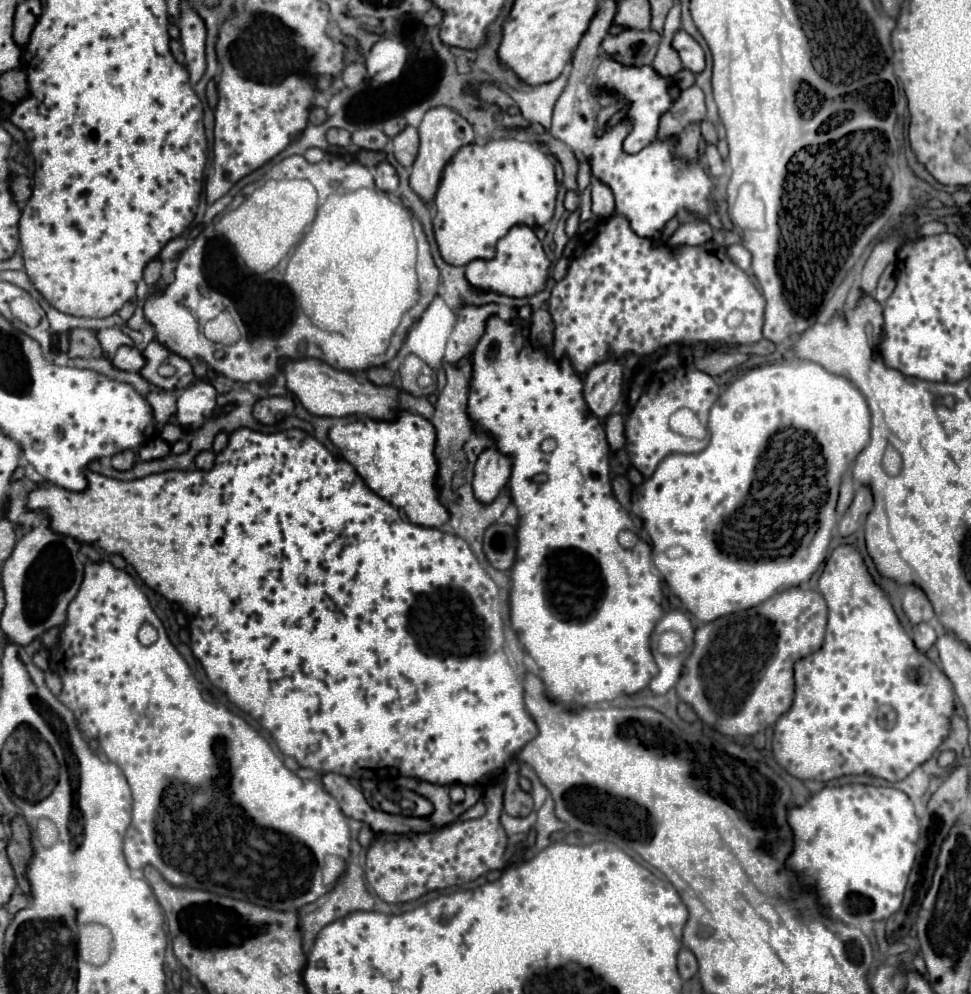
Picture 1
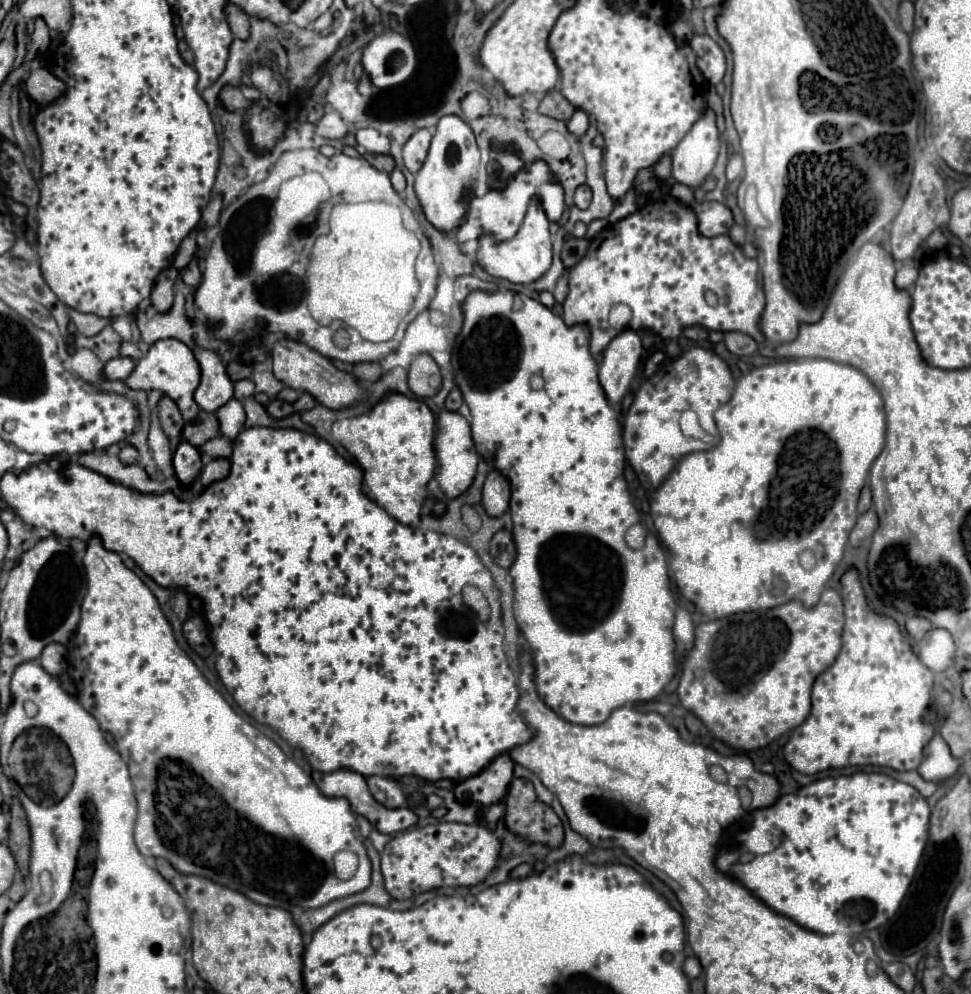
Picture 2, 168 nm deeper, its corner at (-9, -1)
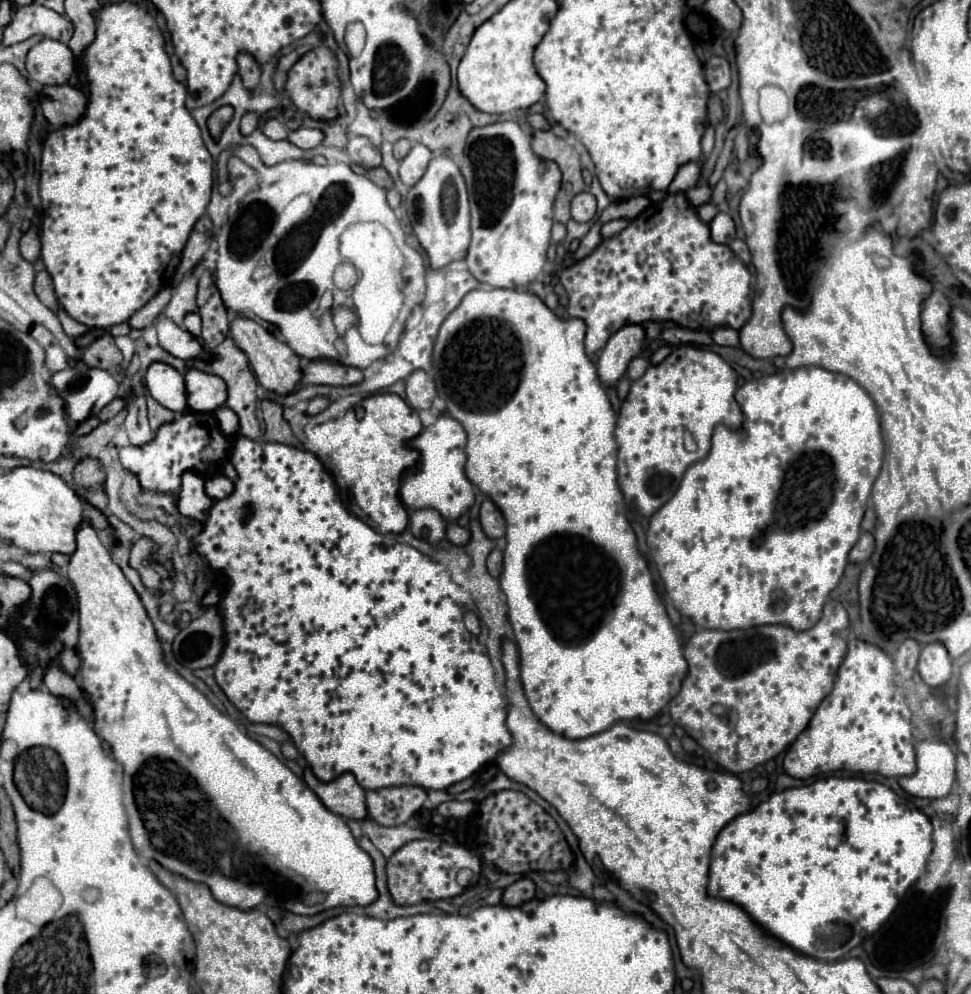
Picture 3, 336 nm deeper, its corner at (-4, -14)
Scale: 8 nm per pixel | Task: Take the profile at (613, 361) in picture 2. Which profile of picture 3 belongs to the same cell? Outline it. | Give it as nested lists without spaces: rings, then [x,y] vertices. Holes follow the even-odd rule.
[[[626,324],[608,338],[598,358],[598,374],[604,386],[612,386],[618,382],[618,378],[626,372],[628,362],[638,356],[642,340],[644,340],[642,324]]]

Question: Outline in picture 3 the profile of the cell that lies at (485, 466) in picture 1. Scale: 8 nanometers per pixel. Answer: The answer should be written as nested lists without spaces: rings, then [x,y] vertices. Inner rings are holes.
[[[488,498],[480,506],[480,524],[482,524],[482,530],[484,530],[484,534],[488,538],[496,540],[496,538],[504,536],[504,518],[502,518],[502,512]]]

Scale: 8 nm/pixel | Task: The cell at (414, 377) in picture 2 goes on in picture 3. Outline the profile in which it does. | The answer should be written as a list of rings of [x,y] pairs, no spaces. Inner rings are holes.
[[[416,370],[406,380],[406,400],[414,410],[428,410],[436,396],[434,380],[424,372]]]

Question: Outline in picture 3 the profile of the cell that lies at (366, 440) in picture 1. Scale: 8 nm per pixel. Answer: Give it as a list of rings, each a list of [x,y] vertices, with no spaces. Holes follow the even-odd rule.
[[[380,392],[364,398],[360,406],[366,410],[362,418],[356,418],[354,410],[348,410],[343,415],[343,411],[336,408],[334,420],[328,420],[318,426],[304,426],[304,446],[303,450],[316,454],[325,468],[332,474],[336,484],[344,480],[348,486],[348,492],[352,494],[350,508],[357,506],[364,514],[362,520],[371,527],[377,529],[382,534],[400,534],[408,526],[408,514],[398,498],[400,490],[400,478],[406,468],[416,466],[418,452],[408,446],[408,440],[418,436],[422,432],[422,422],[418,418],[418,412],[412,410],[398,394],[390,392]]]

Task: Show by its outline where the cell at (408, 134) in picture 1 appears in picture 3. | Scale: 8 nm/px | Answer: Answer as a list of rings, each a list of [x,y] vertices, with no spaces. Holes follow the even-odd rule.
[[[416,144],[400,162],[400,178],[406,186],[414,186],[428,168],[432,152],[424,144]]]

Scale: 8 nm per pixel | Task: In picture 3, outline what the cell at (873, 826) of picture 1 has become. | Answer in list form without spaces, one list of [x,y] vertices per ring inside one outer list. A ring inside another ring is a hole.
[[[822,778],[816,780],[808,786],[800,788],[788,788],[782,792],[770,794],[766,802],[760,802],[756,808],[752,808],[746,814],[736,816],[730,824],[722,828],[718,834],[714,848],[712,848],[712,858],[710,858],[710,882],[708,882],[708,894],[714,898],[730,900],[738,904],[748,916],[768,934],[778,938],[784,946],[796,950],[798,954],[810,956],[814,960],[824,960],[824,962],[836,962],[844,958],[852,948],[862,944],[868,936],[872,936],[894,912],[898,906],[900,898],[906,894],[906,890],[924,874],[926,870],[926,860],[928,854],[932,852],[932,824],[926,814],[922,814],[908,798],[898,796],[894,790],[886,788],[884,784],[862,780],[862,778]]]

